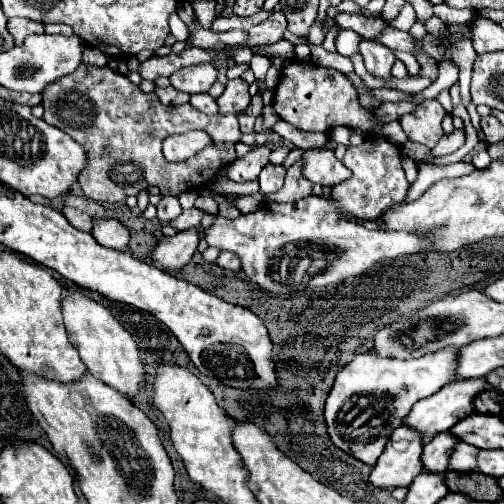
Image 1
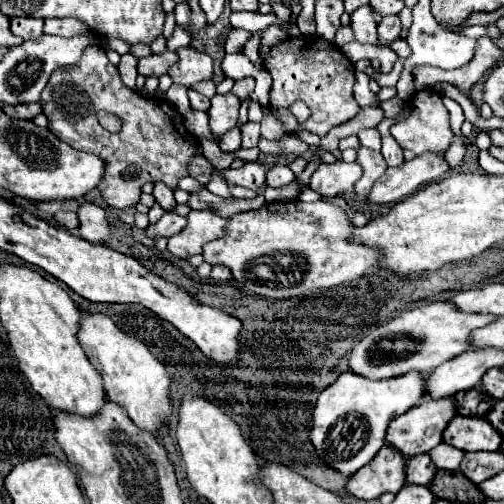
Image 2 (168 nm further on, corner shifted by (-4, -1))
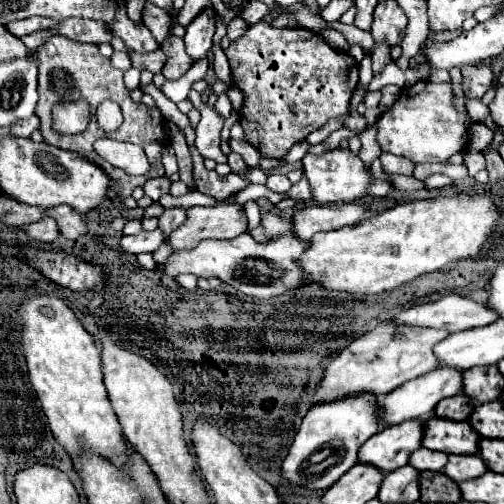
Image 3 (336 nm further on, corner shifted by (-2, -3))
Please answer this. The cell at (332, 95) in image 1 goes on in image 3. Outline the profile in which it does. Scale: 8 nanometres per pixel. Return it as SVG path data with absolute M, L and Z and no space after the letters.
M259 21L249 25L237 41L231 41L231 45L225 49L225 55L231 65L233 85L243 95L239 117L245 121L239 119L239 123L245 131L245 141L253 145L261 157L285 157L295 143L303 141L311 131L323 127L325 121L347 113L349 99L359 83L359 67L349 53L335 51L321 39L319 33L301 27L279 29L267 21Z

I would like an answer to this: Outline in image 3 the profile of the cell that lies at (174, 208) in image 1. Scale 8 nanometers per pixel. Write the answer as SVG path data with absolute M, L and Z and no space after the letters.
M155 177L155 179L147 179L147 183L143 185L143 191L153 201L159 201L161 195L169 193L169 187L171 187L171 181L167 177Z

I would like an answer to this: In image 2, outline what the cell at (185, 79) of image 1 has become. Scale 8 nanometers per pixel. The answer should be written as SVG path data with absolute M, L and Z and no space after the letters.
M185 47L177 51L179 63L169 69L169 75L175 85L191 89L193 85L201 81L213 79L213 59L201 51L195 51L193 47Z

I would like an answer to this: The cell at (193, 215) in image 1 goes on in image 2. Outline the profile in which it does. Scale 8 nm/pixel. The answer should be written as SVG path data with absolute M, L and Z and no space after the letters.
M163 213L163 217L157 223L151 223L147 227L147 233L151 237L171 237L179 233L187 225L187 217L181 217L177 213Z

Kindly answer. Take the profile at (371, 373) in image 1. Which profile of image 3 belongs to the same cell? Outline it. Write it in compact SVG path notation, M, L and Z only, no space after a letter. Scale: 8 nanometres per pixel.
M361 395L361 399L341 399L339 403L311 407L281 465L283 479L307 489L327 489L345 475L355 465L361 443L379 431L379 409L375 407L375 399L375 395Z

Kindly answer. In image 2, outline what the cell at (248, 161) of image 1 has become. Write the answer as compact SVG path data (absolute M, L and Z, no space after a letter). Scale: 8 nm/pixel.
M249 161L239 169L225 169L221 175L227 179L227 183L235 183L253 191L259 191L265 183L267 167L261 161Z

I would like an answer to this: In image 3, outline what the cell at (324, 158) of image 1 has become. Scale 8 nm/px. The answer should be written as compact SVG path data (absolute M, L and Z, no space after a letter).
M341 147L321 153L321 155L307 153L303 157L303 169L305 169L305 175L311 183L313 199L321 205L355 203L367 195L367 187L371 185L371 175L367 173L363 161L357 155L353 155L349 149L341 149Z

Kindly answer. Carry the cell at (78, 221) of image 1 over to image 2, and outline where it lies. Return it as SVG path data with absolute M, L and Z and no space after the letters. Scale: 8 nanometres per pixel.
M59 211L59 213L53 215L53 219L55 219L57 225L63 225L69 233L79 235L79 217L77 217L77 213L65 213L65 211Z

